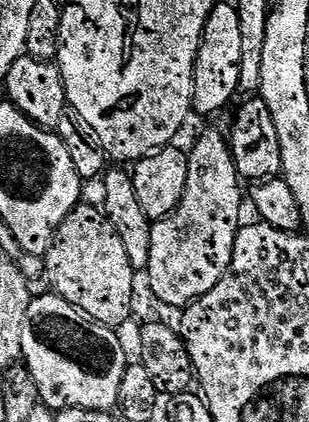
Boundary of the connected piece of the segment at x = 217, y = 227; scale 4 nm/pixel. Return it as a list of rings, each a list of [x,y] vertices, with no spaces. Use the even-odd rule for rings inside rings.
[[[204,131],[187,152],[186,189],[173,214],[152,224],[150,261],[146,278],[152,291],[168,307],[183,309],[201,299],[228,272],[234,241],[242,226],[240,186],[242,180],[232,160],[229,140],[220,131]]]

